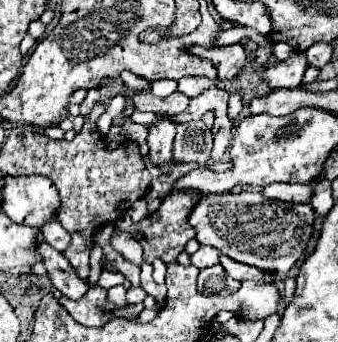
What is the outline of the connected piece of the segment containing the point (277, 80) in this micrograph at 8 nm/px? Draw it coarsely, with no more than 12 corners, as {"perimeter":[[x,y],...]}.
{"perimeter":[[303,53],[265,67],[271,89],[297,89],[307,69]]}

